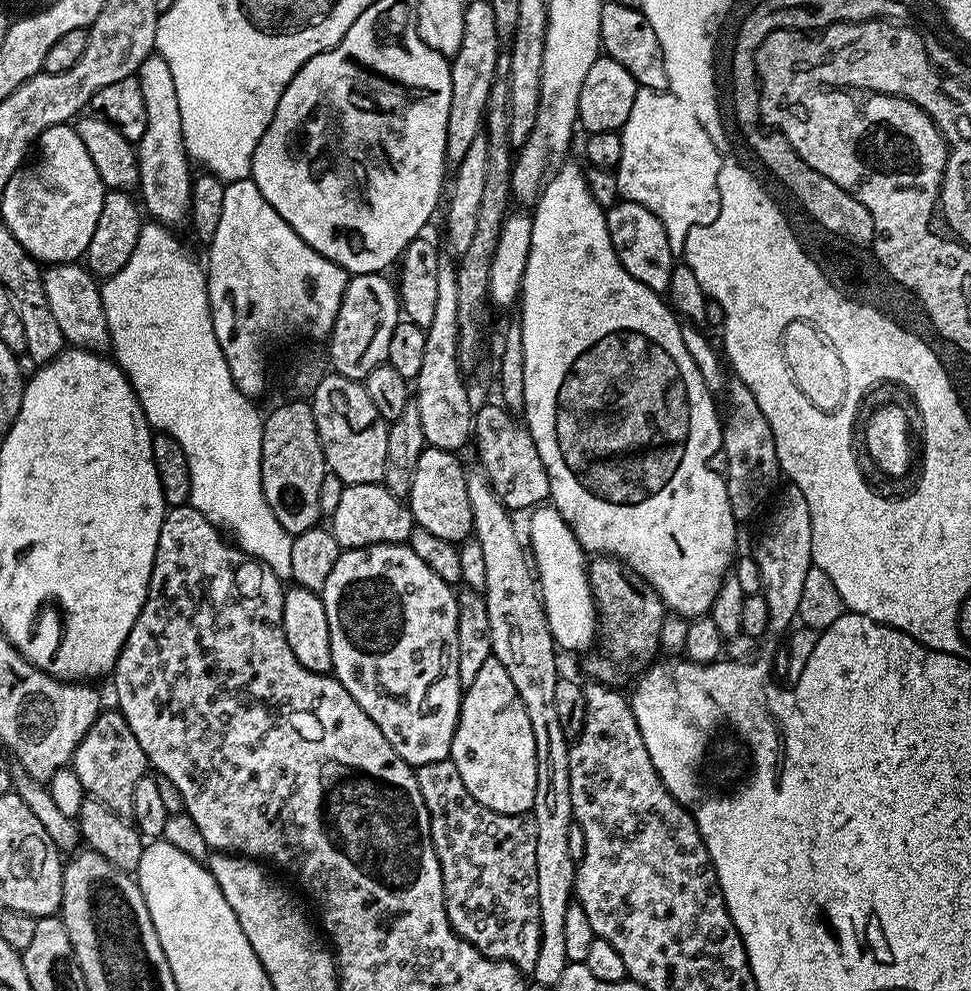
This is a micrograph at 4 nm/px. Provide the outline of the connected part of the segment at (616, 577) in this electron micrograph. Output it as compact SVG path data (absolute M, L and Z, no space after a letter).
M596 554L587 561L587 566L592 600L596 603L598 635L594 640L596 653L585 662L584 668L593 681L616 686L623 676L639 673L657 659L661 651L659 631L666 609L658 590L623 560Z

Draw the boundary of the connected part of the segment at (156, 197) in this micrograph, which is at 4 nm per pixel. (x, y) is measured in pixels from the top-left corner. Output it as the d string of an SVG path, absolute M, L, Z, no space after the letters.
M159 54L147 56L140 66L138 73L140 85L142 86L142 99L146 101L146 134L138 142L136 157L140 163L140 183L138 185L139 199L142 201L142 208L148 212L153 221L165 226L185 223L190 209L188 203L192 197L192 182L194 172L191 172L188 151L184 149L182 138L182 110L178 110L178 90L174 90L174 74L170 74L170 66Z

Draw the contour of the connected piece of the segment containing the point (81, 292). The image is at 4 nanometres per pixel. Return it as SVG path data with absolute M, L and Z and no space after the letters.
M73 262L70 264L53 264L43 269L44 289L46 290L46 302L50 302L50 310L54 313L54 318L58 322L58 327L62 329L65 341L73 349L85 352L107 353L112 347L108 321L106 320L106 310L102 310L102 294L97 277L88 271L83 263Z

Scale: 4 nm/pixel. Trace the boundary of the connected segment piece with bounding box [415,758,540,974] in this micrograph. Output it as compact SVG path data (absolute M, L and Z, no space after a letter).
M452 759L426 762L415 769L418 790L426 802L434 850L442 870L444 909L450 926L483 956L508 960L519 972L531 974L540 949L538 910L538 866L536 865L536 824L531 815L507 816L482 806L466 790Z

